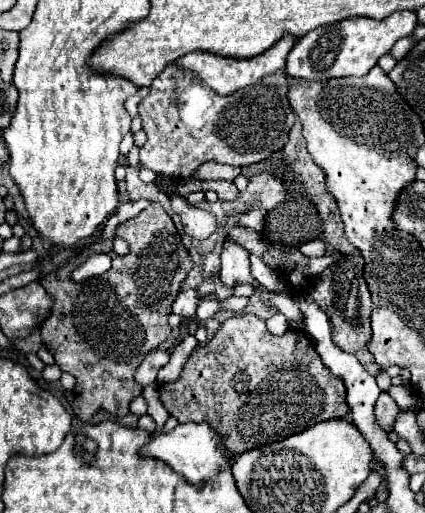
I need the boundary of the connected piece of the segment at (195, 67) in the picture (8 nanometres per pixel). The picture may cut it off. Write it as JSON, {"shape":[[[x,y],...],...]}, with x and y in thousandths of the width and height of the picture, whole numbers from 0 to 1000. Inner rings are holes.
{"shape":[[[666,70],[642,94],[633,94],[628,101],[619,101],[609,113],[586,113],[586,117],[553,117],[553,113],[529,113],[529,109],[506,109],[506,105],[487,105],[487,101],[449,101],[440,109],[426,109],[416,117],[416,133],[445,136],[449,144],[459,144],[468,156],[478,156],[492,172],[501,172],[515,187],[539,187],[595,160],[605,160],[609,152],[642,144],[661,133],[671,133],[671,113],[680,105],[680,97],[689,94],[694,78],[689,70]]]}

